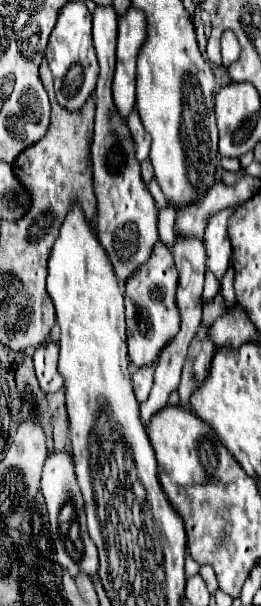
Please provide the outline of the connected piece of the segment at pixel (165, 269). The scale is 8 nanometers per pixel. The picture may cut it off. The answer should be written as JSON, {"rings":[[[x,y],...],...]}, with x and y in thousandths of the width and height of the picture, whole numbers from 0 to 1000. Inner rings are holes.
{"rings":[[[613,398],[590,404],[582,424],[483,464],[475,500],[498,599],[513,606],[582,602],[690,540],[690,513],[674,503],[674,437],[659,434],[651,411]]]}

